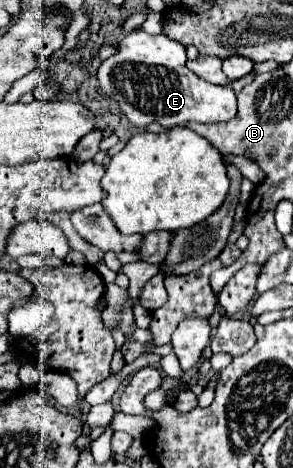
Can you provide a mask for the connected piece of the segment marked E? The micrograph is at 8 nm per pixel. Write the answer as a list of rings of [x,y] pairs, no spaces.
[[[135,30],[127,34],[119,42],[117,54],[101,62],[97,70],[97,82],[99,82],[99,94],[107,98],[111,104],[117,104],[119,110],[137,128],[147,128],[153,122],[159,122],[163,128],[183,126],[185,122],[191,122],[191,120],[201,122],[201,124],[211,124],[211,122],[231,120],[237,112],[237,100],[235,100],[235,92],[231,90],[231,86],[209,84],[203,78],[199,78],[195,72],[191,72],[187,68],[185,46],[167,38],[165,34],[153,36],[153,34],[147,34],[145,30]]]

